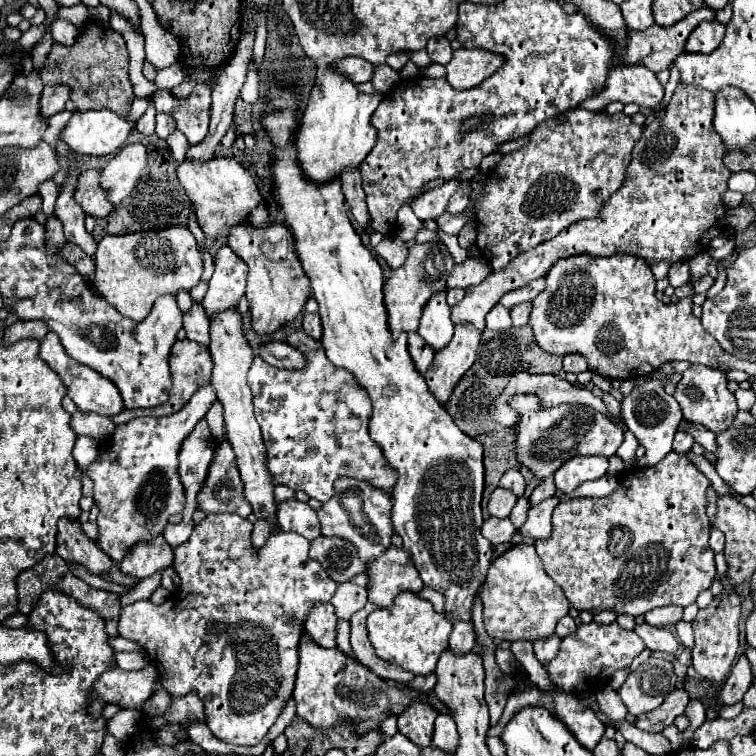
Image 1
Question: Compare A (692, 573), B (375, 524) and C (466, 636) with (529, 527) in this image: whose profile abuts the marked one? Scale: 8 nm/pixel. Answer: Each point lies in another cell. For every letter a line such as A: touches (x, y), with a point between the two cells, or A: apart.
A: touches (550, 522)
B: apart
C: apart

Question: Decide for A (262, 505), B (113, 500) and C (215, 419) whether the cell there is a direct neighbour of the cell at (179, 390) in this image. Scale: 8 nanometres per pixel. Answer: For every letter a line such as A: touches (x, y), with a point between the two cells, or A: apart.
A: touches (212, 363)
B: touches (164, 415)
C: apart

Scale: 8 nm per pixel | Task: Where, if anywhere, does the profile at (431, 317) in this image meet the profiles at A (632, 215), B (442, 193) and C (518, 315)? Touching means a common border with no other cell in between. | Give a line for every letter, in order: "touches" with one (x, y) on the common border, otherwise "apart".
A: touches (450, 316)
B: apart
C: apart

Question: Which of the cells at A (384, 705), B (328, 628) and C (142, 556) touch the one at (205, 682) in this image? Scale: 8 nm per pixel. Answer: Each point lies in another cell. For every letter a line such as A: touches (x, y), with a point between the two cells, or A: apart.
A: touches (297, 664)
B: touches (310, 609)
C: touches (173, 557)

